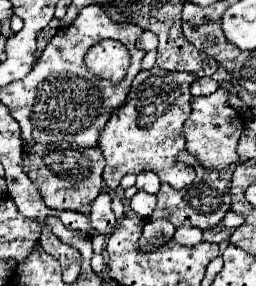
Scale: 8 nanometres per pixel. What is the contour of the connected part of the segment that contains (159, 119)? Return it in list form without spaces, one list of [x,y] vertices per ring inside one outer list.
[[[160,67],[136,75],[128,99],[112,111],[100,137],[100,151],[106,159],[102,177],[110,189],[116,189],[124,175],[138,175],[142,171],[158,173],[160,181],[170,183],[174,189],[182,189],[194,181],[194,169],[176,161],[176,155],[184,149],[182,125],[186,115],[190,115],[190,83],[194,79],[196,75],[170,73]]]

